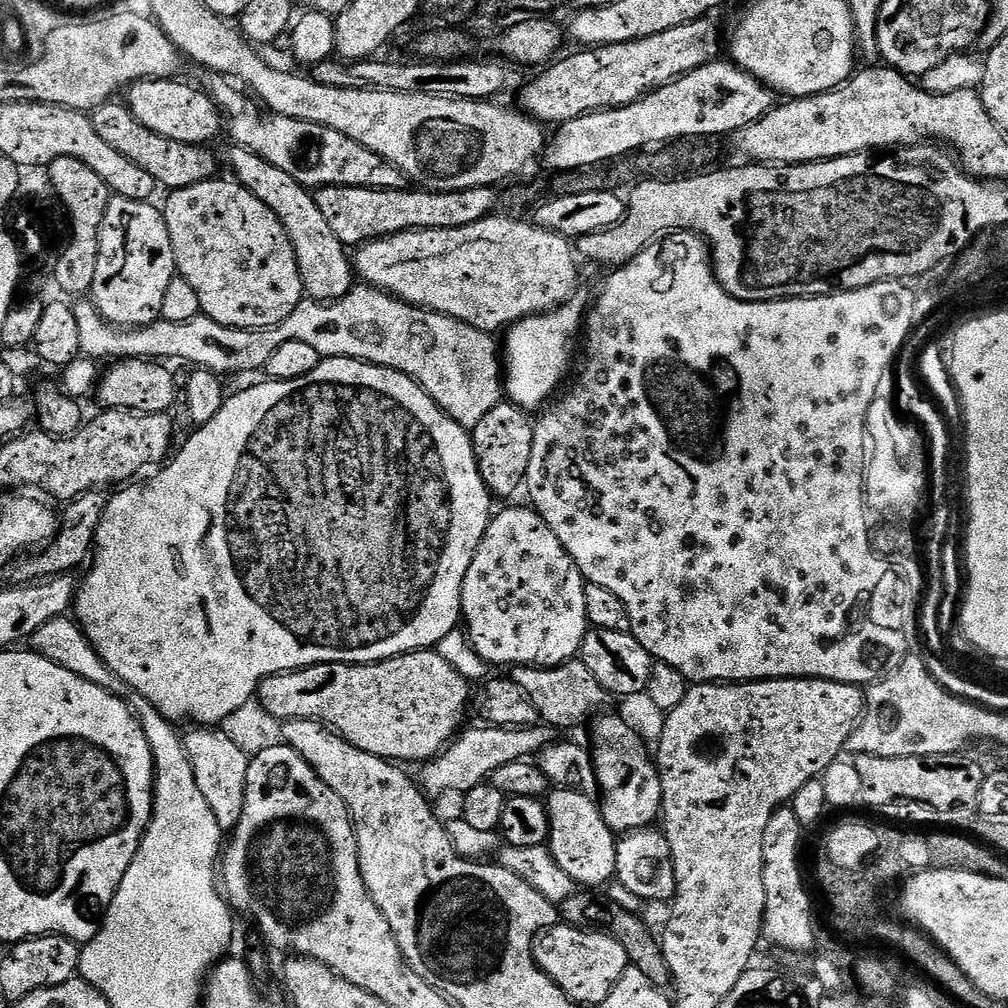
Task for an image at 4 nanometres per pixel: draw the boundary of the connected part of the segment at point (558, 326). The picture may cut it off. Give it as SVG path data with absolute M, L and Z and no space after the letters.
M576 294L560 307L539 316L527 316L507 329L506 396L511 403L523 410L540 410L549 403L548 395L563 382L572 364L572 339L581 335L585 320L586 303Z

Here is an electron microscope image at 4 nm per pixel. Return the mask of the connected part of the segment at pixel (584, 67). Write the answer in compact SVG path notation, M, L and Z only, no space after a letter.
M712 18L695 20L650 38L606 44L595 50L576 50L573 56L557 59L536 74L541 76L533 80L531 77L525 83L518 96L524 103L523 111L545 126L559 126L588 112L599 112L601 108L633 104L641 96L648 96L719 57L716 55L720 52L720 28L714 21Z

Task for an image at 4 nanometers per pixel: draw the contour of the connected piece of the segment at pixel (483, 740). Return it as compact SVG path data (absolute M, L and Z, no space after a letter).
M542 724L530 728L483 727L461 731L442 751L423 763L418 782L424 794L432 798L448 791L465 794L491 777L496 769L541 753L558 736L555 729Z

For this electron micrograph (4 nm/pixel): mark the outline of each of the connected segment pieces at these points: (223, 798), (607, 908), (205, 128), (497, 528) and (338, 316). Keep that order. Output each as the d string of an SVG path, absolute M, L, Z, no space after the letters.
M208 726L191 728L193 729L188 734L186 732L182 739L192 761L195 781L222 831L230 832L240 821L242 806L245 805L246 774L250 758L234 744L229 733Z
M577 890L572 897L566 898L558 904L559 919L569 928L583 929L585 927L584 916L596 916L595 927L602 933L613 936L626 950L628 963L642 972L655 986L664 986L669 983L668 964L664 961L664 950L659 939L652 937L652 932L639 920L636 912L624 909L616 901L609 899L607 895L589 894L584 890Z
M141 80L131 85L126 92L127 107L143 129L167 140L198 146L212 141L224 128L224 116L209 93L200 92L182 81Z
M531 507L498 511L466 570L462 582L459 613L468 627L472 648L488 664L532 665L558 668L581 655L583 640L590 631L586 614L586 581L573 558L554 536L554 531Z
M360 284L335 303L301 301L287 319L288 338L308 344L323 359L350 357L413 377L447 415L473 430L504 394L495 337L440 313L436 320L424 320L422 329L415 323L417 311L415 305Z

